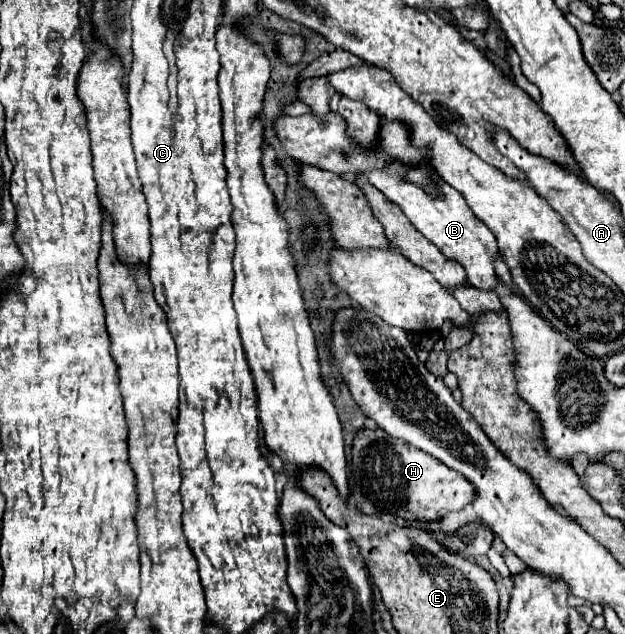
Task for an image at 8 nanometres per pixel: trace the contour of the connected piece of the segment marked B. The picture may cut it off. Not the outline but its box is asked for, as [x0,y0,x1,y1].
[367,163,499,291]

